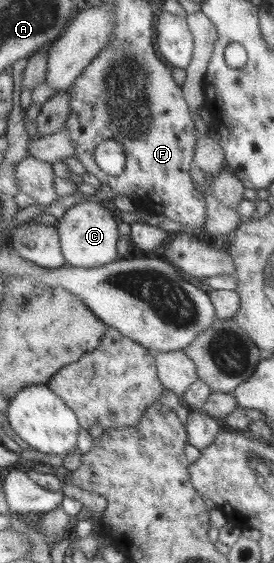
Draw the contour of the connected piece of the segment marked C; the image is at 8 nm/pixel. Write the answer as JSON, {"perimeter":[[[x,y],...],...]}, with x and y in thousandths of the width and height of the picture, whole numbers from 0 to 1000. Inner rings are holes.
{"perimeter":[[[288,350],[281,361],[248,369],[212,393],[212,419],[223,449],[248,471],[285,476],[343,476],[438,458],[423,446],[431,433],[431,396],[423,382],[365,364],[354,353]]]}

